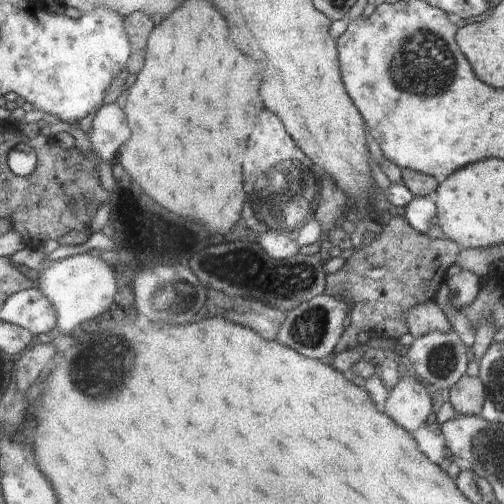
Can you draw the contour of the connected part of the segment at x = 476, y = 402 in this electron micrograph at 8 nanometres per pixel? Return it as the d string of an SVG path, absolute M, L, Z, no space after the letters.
M465 374L449 390L449 401L460 415L480 415L486 391L479 376Z

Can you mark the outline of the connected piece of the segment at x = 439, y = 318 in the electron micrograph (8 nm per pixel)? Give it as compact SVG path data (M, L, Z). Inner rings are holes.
M433 299L428 300L428 302L418 302L416 306L412 306L406 312L406 324L408 334L415 339L436 330L438 332L453 330L450 320Z

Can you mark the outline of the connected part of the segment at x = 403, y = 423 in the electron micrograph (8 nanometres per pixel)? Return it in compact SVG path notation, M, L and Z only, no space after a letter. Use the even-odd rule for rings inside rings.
M406 375L390 389L384 412L396 424L413 433L430 416L432 400L422 384Z

